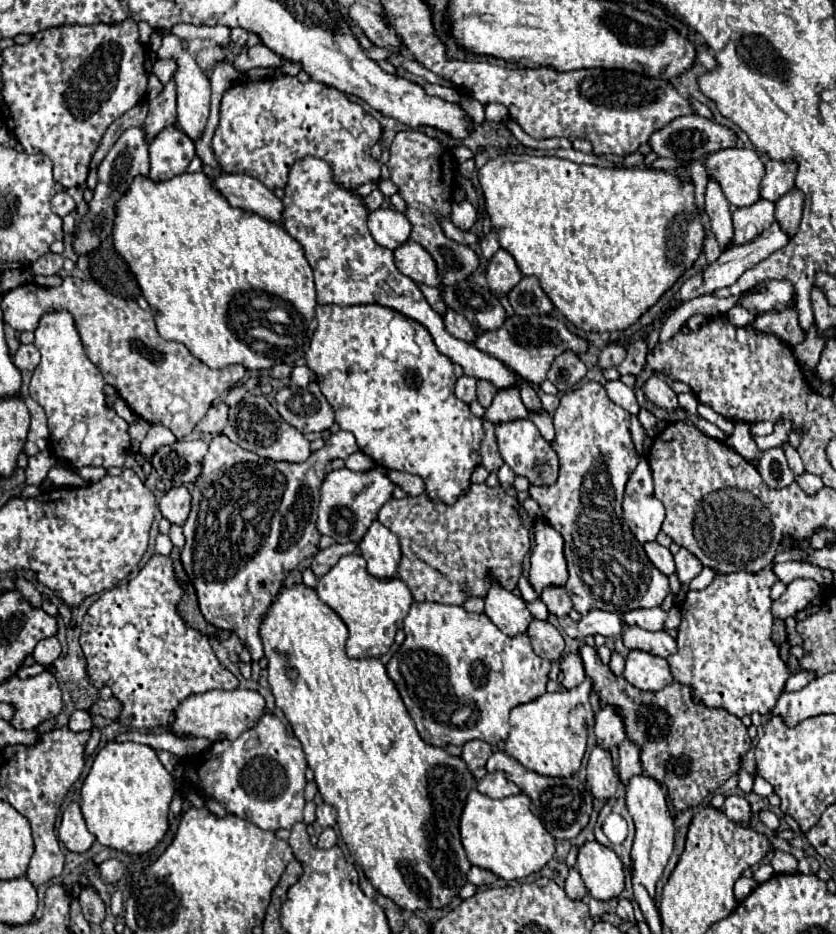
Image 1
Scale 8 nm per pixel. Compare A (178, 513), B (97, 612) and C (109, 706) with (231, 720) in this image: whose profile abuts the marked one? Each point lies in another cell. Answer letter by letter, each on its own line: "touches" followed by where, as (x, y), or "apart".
A: apart
B: touches (199, 693)
C: apart

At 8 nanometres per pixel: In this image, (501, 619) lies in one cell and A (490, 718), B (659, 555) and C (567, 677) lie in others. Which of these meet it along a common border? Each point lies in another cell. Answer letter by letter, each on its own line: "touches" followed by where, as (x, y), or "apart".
A: touches (500, 629)
B: apart
C: apart

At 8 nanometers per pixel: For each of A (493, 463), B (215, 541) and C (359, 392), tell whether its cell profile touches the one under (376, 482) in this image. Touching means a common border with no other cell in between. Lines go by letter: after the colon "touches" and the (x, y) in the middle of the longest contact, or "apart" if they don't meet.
A: apart
B: touches (317, 507)
C: touches (382, 466)

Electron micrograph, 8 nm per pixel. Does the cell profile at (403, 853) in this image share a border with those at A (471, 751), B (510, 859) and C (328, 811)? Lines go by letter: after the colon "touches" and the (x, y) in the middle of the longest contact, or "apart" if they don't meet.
A: touches (464, 763)
B: touches (459, 831)
C: touches (335, 810)

